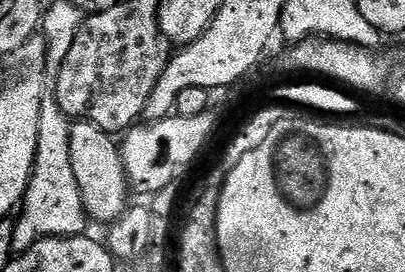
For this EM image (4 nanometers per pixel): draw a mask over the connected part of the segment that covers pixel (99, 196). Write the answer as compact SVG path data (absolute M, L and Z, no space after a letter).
M84 121L72 124L71 169L75 169L75 181L79 181L79 193L83 197L85 214L90 220L98 219L102 225L114 223L130 206L131 184L125 175L118 140L110 132L99 129L99 125Z

